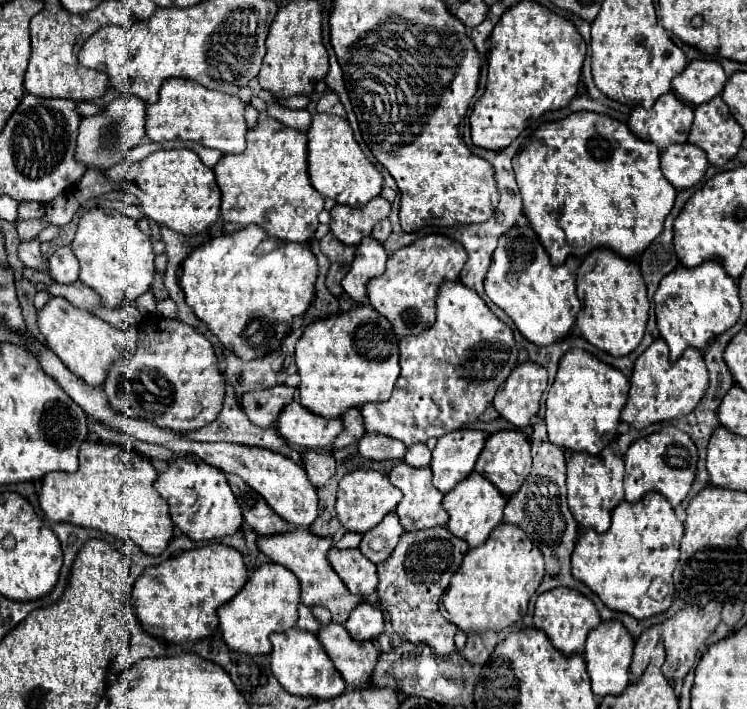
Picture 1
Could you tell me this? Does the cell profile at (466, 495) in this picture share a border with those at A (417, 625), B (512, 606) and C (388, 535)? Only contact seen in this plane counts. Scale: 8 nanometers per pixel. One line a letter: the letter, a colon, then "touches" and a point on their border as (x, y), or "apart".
A: touches (458, 536)
B: touches (488, 536)
C: apart

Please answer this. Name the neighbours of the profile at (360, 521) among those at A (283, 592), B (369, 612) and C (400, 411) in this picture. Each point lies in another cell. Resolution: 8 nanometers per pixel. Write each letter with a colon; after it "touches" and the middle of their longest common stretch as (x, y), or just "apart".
A: apart
B: apart
C: apart

